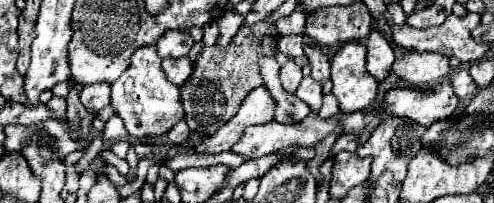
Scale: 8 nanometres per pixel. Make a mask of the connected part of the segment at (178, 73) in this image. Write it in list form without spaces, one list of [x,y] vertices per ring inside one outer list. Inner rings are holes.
[[[181,57],[181,59],[163,59],[163,69],[167,73],[167,79],[175,85],[183,85],[185,79],[193,73],[193,63],[189,61],[189,57]]]

